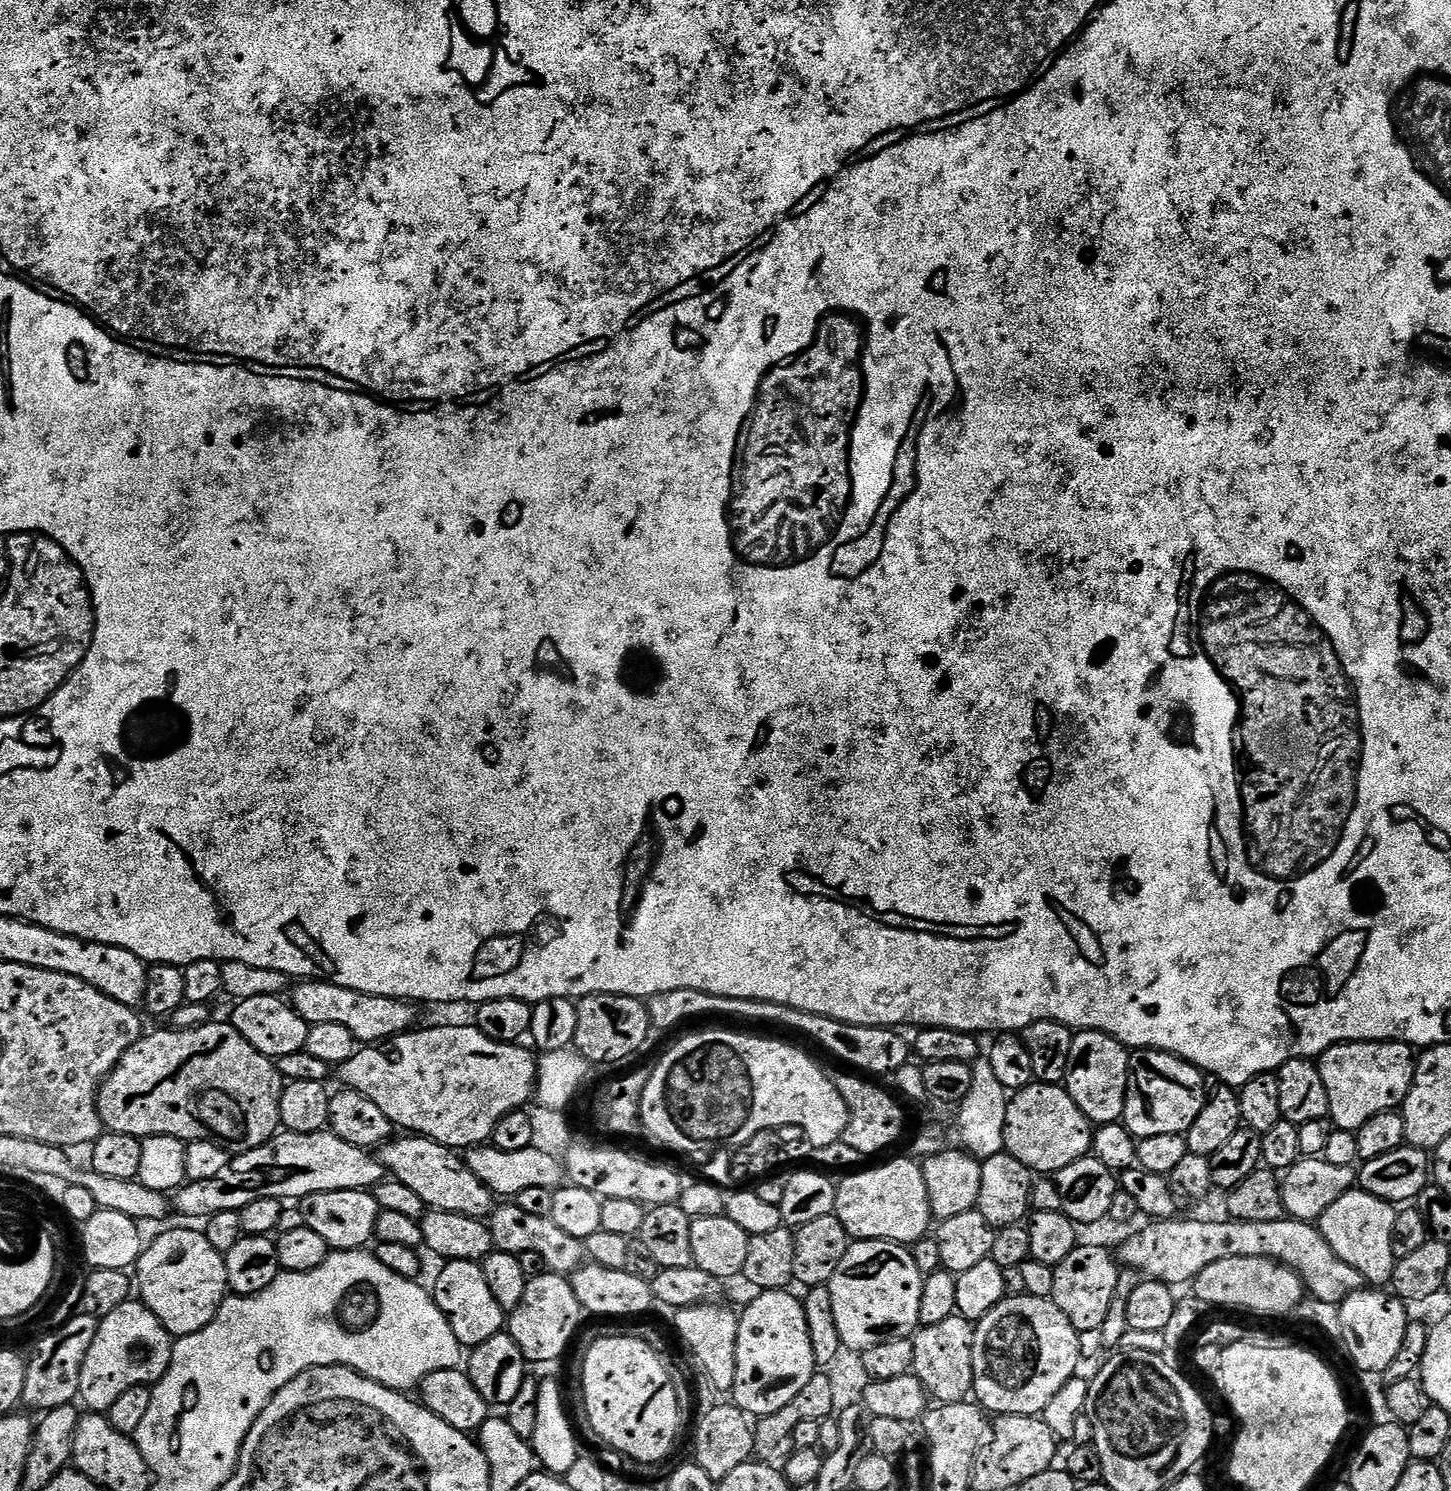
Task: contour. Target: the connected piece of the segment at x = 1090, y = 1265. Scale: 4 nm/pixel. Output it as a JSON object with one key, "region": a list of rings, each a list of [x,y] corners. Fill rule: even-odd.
{"region":[[[1102,1246],[1076,1247],[1061,1264],[1055,1265],[1054,1290],[1050,1298],[1058,1310],[1070,1318],[1077,1332],[1098,1330],[1102,1322],[1106,1322],[1106,1313],[1110,1311],[1110,1302],[1114,1302],[1114,1290],[1117,1289],[1121,1269],[1117,1257]]]}

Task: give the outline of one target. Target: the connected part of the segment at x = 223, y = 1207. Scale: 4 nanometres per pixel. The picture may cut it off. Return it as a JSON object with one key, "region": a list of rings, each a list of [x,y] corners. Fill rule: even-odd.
{"region":[[[330,1130],[314,1134],[281,1131],[262,1146],[233,1155],[226,1170],[216,1177],[185,1183],[175,1193],[174,1212],[185,1216],[188,1222],[203,1221],[223,1212],[240,1213],[250,1202],[258,1202],[258,1198],[299,1202],[310,1194],[330,1190],[372,1190],[385,1178],[386,1171],[375,1155],[338,1138]]]}

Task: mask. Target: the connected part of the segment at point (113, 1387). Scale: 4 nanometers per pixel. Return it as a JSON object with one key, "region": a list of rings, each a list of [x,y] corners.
{"region":[[[136,1298],[127,1300],[118,1306],[118,1310],[100,1320],[98,1334],[94,1334],[90,1350],[86,1350],[86,1362],[82,1362],[79,1403],[89,1413],[106,1414],[110,1406],[114,1406],[115,1400],[121,1394],[126,1394],[126,1390],[134,1390],[134,1386],[143,1384],[155,1386],[170,1366],[173,1343],[172,1333],[162,1326],[160,1319],[144,1303]]]}

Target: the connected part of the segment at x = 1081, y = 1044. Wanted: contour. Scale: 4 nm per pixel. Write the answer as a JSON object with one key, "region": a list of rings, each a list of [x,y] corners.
{"region":[[[1080,1030],[1073,1035],[1066,1087],[1070,1098],[1074,1098],[1078,1110],[1082,1110],[1082,1114],[1087,1120],[1092,1121],[1093,1125],[1115,1124],[1123,1117],[1124,1099],[1128,1093],[1129,1055],[1129,1049],[1117,1042],[1112,1036],[1107,1036],[1105,1032]]]}

